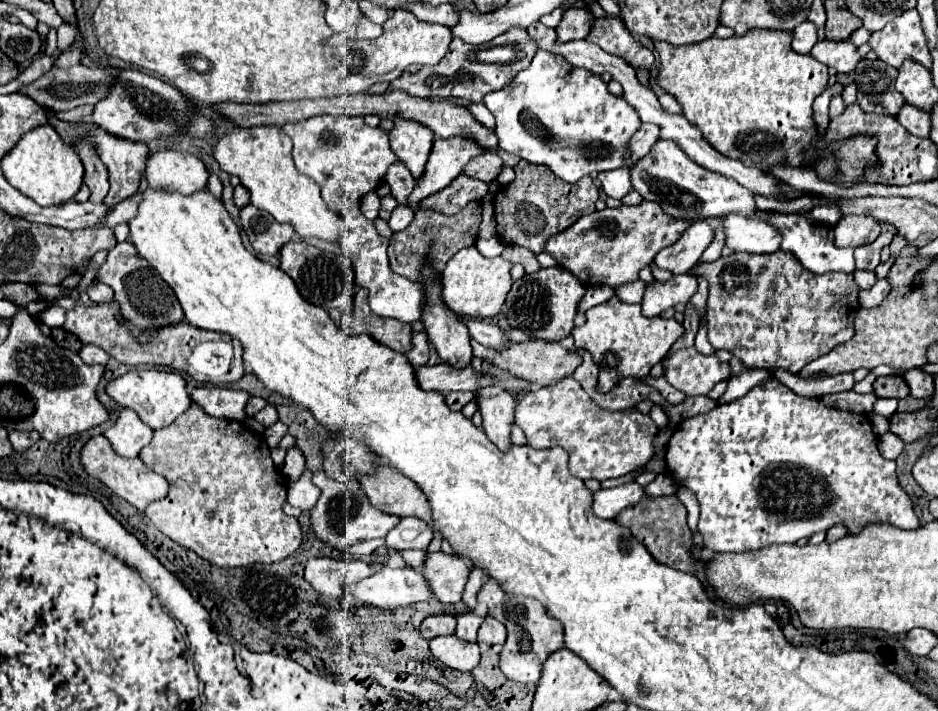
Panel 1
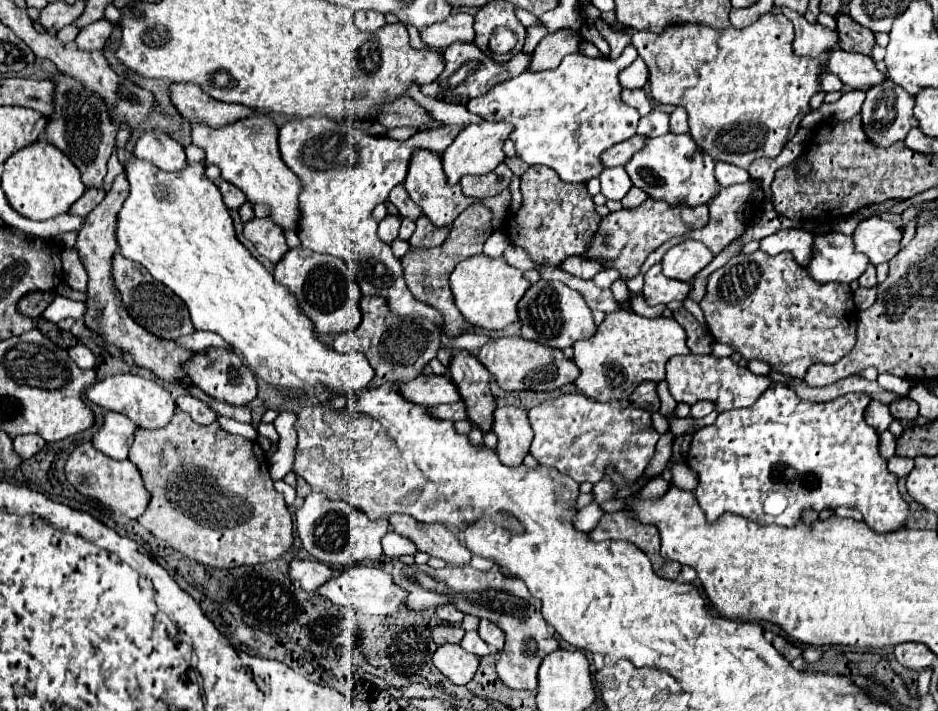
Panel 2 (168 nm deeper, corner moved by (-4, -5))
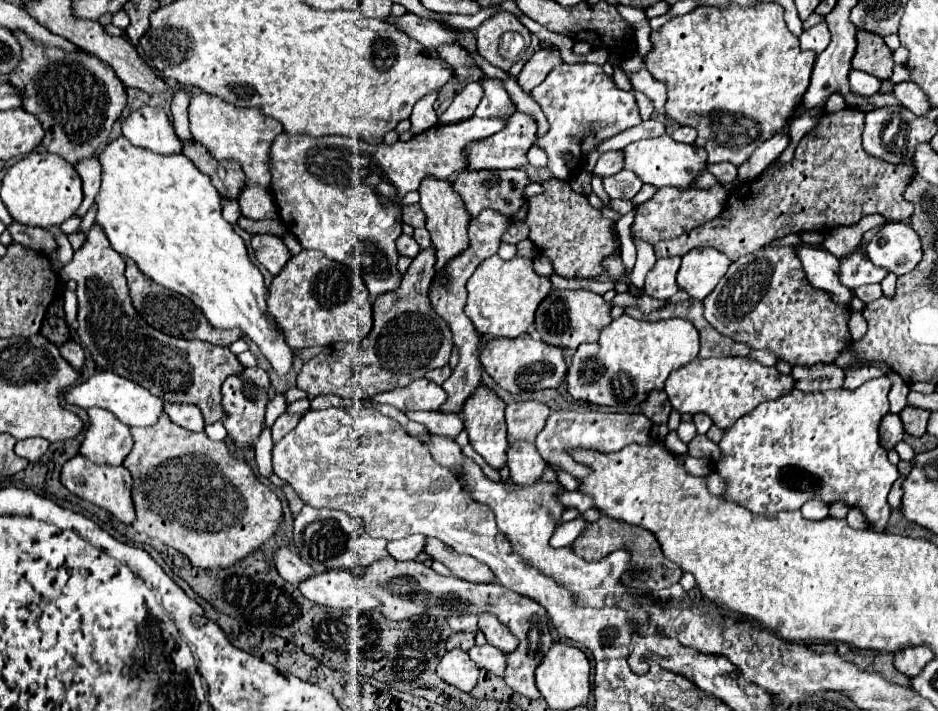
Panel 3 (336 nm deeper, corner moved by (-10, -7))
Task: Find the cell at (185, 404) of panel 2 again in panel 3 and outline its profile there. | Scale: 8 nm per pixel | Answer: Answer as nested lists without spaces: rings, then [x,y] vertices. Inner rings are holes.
[[[164,404],[164,412],[170,416],[172,422],[180,424],[186,430],[194,430],[194,432],[202,432],[204,430],[204,420],[202,420],[202,412],[198,412],[198,408],[194,408],[192,404]]]

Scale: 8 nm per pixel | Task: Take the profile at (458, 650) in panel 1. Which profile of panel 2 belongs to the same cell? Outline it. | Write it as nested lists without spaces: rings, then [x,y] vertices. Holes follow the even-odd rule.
[[[460,644],[438,646],[432,662],[452,684],[460,686],[468,684],[478,670],[478,658],[468,654]]]

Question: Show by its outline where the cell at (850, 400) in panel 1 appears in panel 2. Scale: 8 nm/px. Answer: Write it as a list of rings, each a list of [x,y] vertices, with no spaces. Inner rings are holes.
[[[878,400],[870,402],[870,406],[866,410],[866,422],[868,422],[868,426],[872,426],[876,432],[884,432],[884,430],[888,430],[888,426],[892,424],[892,420],[894,418],[892,418],[892,414],[890,414],[890,410],[888,410],[886,404],[882,404]]]

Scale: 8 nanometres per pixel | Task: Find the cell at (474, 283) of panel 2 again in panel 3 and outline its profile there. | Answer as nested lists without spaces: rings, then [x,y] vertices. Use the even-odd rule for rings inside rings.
[[[490,256],[474,270],[466,284],[466,290],[466,316],[472,320],[474,328],[480,334],[514,338],[532,328],[534,312],[552,290],[552,284],[548,278],[538,276],[532,270],[532,262],[526,258],[502,260],[500,256]]]

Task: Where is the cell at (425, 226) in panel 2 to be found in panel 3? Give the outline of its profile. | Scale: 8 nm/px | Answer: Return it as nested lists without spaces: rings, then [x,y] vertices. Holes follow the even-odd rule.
[[[434,248],[420,250],[404,274],[402,286],[394,292],[382,294],[374,300],[374,326],[370,334],[356,342],[336,342],[302,366],[298,374],[298,388],[310,398],[320,394],[336,394],[344,400],[372,398],[380,392],[408,386],[422,378],[428,370],[448,364],[452,350],[452,332],[448,324],[430,308],[428,288],[434,278],[436,252]],[[352,370],[358,370],[354,376]]]

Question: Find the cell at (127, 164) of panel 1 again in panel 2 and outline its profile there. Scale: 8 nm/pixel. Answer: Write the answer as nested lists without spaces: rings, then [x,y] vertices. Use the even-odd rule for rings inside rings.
[[[124,174],[116,176],[112,190],[104,196],[104,200],[88,214],[82,230],[78,232],[76,238],[76,252],[88,272],[88,288],[86,294],[88,298],[84,300],[86,304],[86,312],[84,312],[84,324],[90,332],[94,332],[102,342],[102,348],[120,348],[122,356],[130,356],[132,364],[140,370],[148,370],[152,376],[156,376],[158,380],[164,382],[184,382],[188,380],[188,376],[182,372],[182,364],[188,362],[196,352],[186,350],[182,346],[178,346],[174,340],[164,340],[154,336],[152,332],[144,330],[142,326],[138,326],[130,314],[124,310],[126,306],[122,304],[120,292],[116,290],[114,278],[112,278],[112,256],[116,252],[116,210],[120,210],[120,204],[124,202],[124,198],[128,196],[128,180],[124,178]]]

